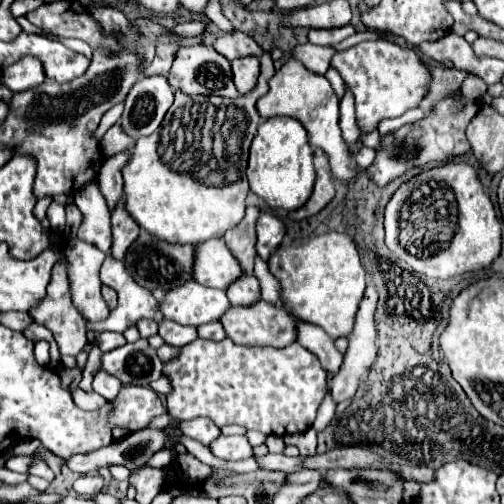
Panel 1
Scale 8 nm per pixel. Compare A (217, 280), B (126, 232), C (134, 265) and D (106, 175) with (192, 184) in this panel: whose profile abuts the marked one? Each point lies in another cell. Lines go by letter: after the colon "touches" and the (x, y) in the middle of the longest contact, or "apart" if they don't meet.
A: touches (208, 239)
B: touches (130, 215)
C: touches (165, 241)
D: touches (121, 175)

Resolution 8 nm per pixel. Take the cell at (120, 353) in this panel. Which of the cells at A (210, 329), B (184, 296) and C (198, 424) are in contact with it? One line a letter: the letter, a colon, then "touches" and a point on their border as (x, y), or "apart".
A: apart
B: apart
C: apart

